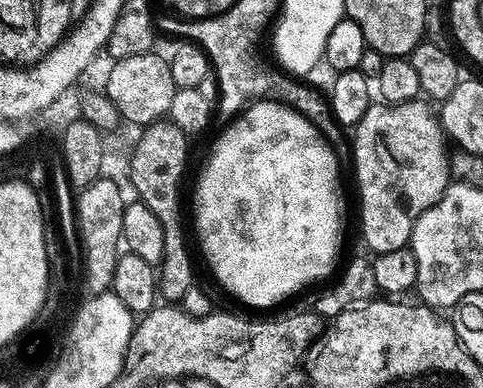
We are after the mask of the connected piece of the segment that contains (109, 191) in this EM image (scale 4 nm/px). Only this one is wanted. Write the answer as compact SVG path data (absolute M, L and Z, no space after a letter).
M101 177L75 196L76 229L83 248L82 272L88 282L89 292L99 293L109 290L114 281L116 262L122 254L122 213L126 196L112 179Z

